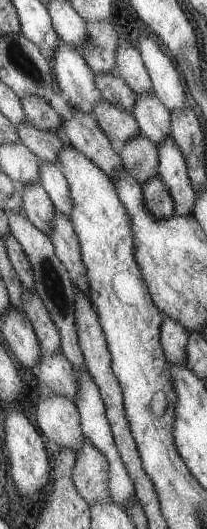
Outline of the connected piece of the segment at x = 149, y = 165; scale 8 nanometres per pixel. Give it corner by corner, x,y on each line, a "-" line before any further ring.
138,133
134,139
126,141
126,144
118,147
124,169
130,177
134,177
140,185
143,185
158,175
157,148
148,137

